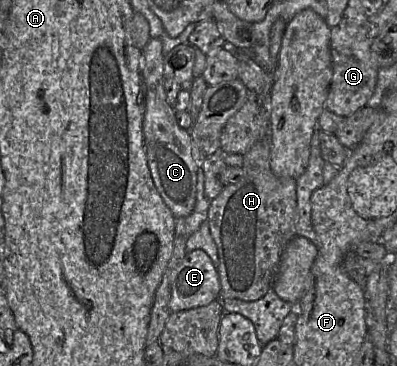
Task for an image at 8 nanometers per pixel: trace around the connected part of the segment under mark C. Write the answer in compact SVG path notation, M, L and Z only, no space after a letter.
M150 38L142 49L141 72L146 85L146 109L142 128L148 167L158 192L175 218L186 217L193 211L196 203L199 161L194 154L190 131L179 126L175 111L167 102L164 89L164 54L159 39Z

